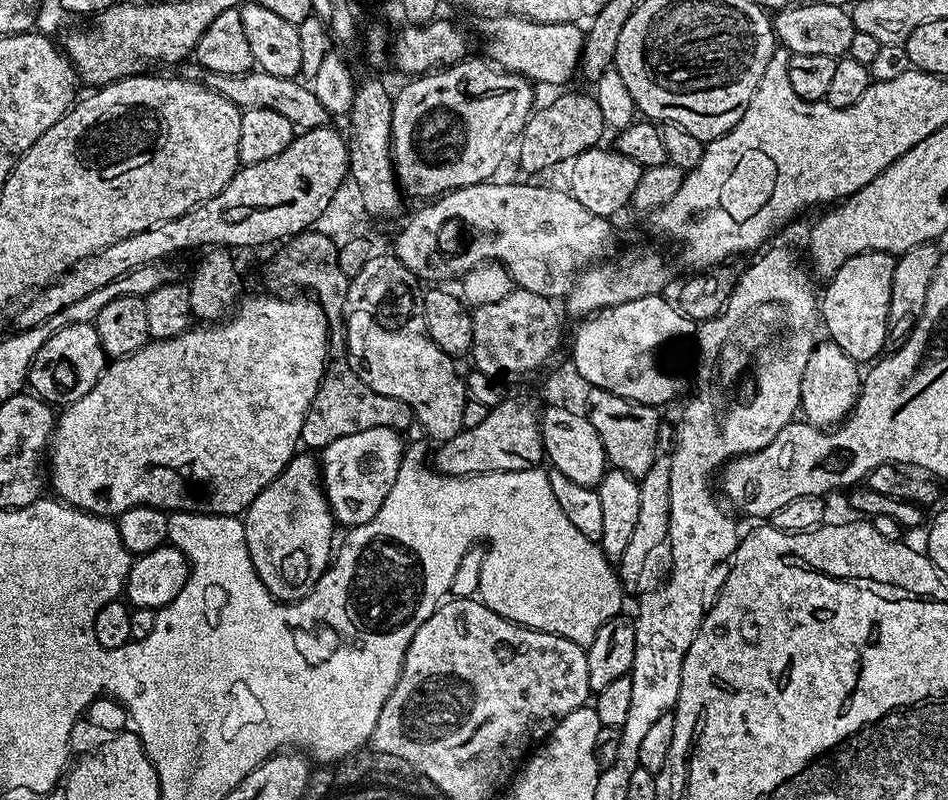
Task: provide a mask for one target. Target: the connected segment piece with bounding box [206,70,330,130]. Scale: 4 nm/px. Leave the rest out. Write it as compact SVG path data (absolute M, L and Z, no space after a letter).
M259 70L243 72L240 76L209 72L206 76L206 83L209 88L222 94L230 102L234 102L236 107L241 110L245 108L278 110L278 114L282 114L282 118L290 118L292 127L296 130L323 128L330 120L326 107L318 102L311 87L296 78L274 78L274 74L266 74Z

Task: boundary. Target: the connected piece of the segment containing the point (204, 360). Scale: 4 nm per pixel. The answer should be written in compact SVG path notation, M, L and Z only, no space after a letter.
M308 294L264 295L266 296L245 295L231 315L219 322L193 326L174 338L149 339L134 354L113 359L105 367L98 382L94 382L94 390L90 390L90 394L82 394L78 402L67 405L61 411L64 413L56 416L50 451L46 456L47 467L48 464L52 467L50 488L56 491L53 493L72 508L105 518L118 518L126 510L143 507L159 508L169 514L192 511L192 514L209 516L240 516L244 513L250 502L254 502L261 490L274 482L274 478L278 478L280 471L297 455L302 422L314 402L314 394L318 394L318 386L330 359L328 316L324 313L325 305L321 301Z

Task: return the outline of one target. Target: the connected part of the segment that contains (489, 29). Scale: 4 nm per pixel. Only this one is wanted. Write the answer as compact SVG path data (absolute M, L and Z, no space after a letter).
M489 16L479 21L480 32L488 41L484 44L483 55L496 67L513 72L531 80L533 85L564 84L572 75L577 75L580 55L584 49L585 29L580 24L539 24L517 16Z

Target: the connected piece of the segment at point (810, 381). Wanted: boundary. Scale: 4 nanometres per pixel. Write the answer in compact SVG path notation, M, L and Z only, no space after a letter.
M831 342L817 343L810 354L810 362L806 362L806 374L802 374L802 390L800 391L799 411L804 412L803 419L807 423L813 424L815 428L825 430L839 425L852 415L852 407L856 404L856 399L860 397L860 386L862 383L862 368L857 361L850 358L841 348Z

